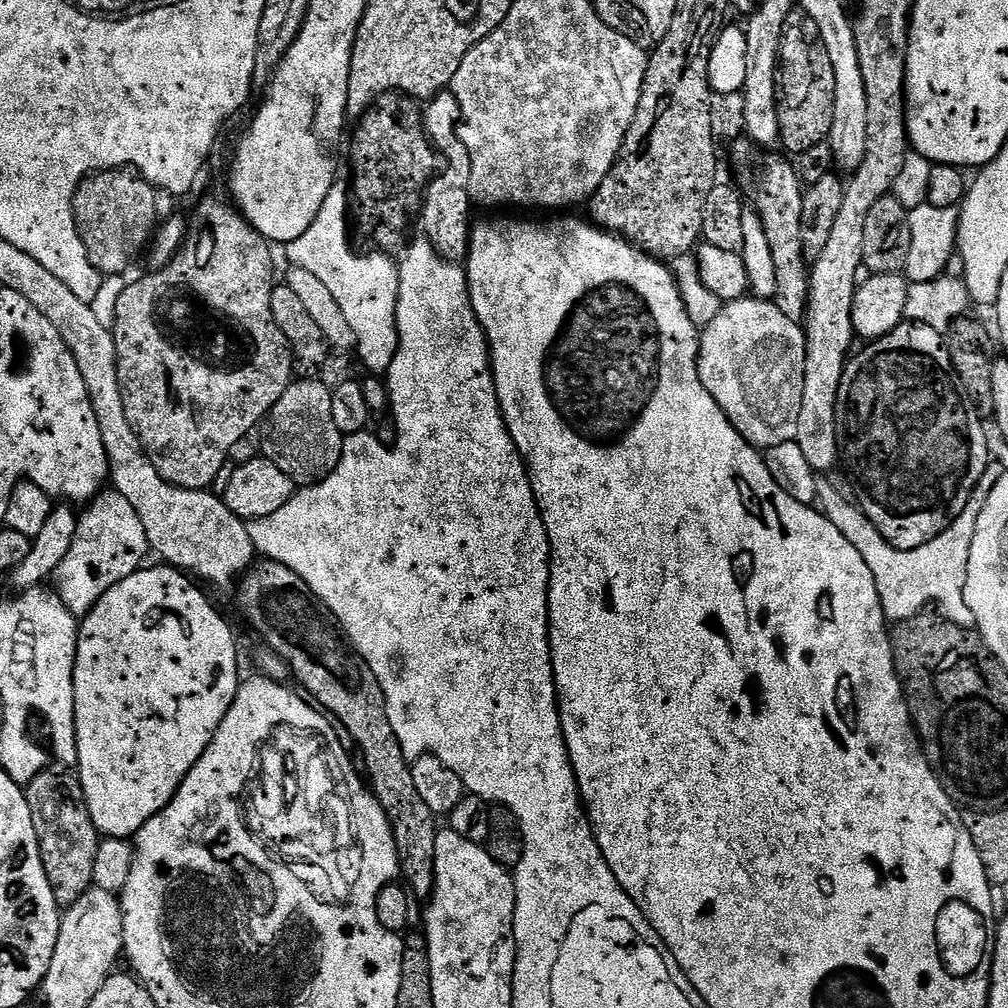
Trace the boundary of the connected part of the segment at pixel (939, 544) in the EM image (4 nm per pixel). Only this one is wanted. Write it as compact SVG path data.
M989 462L978 486L974 486L974 490L970 494L970 502L966 502L966 510L962 510L962 514L958 514L958 518L954 518L954 522L945 532L925 539L923 542L917 543L920 544L917 548L908 548L905 552L900 548L895 548L892 545L895 543L890 542L889 537L883 536L874 526L874 522L870 522L870 518L858 506L845 503L845 500L841 499L841 495L830 486L830 482L826 478L817 479L816 499L819 511L823 512L824 517L830 522L834 522L834 526L838 526L838 530L846 537L846 542L850 542L850 546L854 546L854 550L858 550L858 554L862 554L866 566L870 566L870 574L874 574L874 586L878 586L878 598L885 620L889 622L909 620L912 616L919 616L932 605L930 603L934 603L941 604L943 615L958 626L966 629L975 627L976 618L970 610L968 600L964 597L968 563L970 562L970 542L974 542L974 526L978 526L978 514L982 514L982 506L986 506L986 498L990 498L990 490L994 490L994 486L998 486L998 478L1002 478L1005 470L1005 465Z

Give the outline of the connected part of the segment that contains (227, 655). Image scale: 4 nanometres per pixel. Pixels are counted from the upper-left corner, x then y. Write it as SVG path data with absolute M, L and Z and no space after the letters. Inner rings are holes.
M149 566L141 567L140 571L130 574L130 578L118 582L118 586L106 590L106 594L102 594L102 598L99 602L88 611L88 615L83 617L78 624L80 637L78 638L76 661L74 662L74 722L72 723L72 727L76 729L74 753L76 752L76 764L80 767L80 772L78 771L78 779L80 782L80 789L84 791L84 797L88 803L90 818L94 822L94 826L100 831L101 837L111 838L113 840L128 840L129 838L135 837L136 832L142 830L142 826L146 826L146 822L150 822L150 818L154 818L154 814L158 814L170 801L172 801L174 794L182 786L186 774L198 763L202 758L204 751L208 749L209 742L214 738L214 734L218 730L222 718L226 718L226 714L230 710L230 706L236 697L236 691L240 689L242 683L242 675L240 676L240 656L236 653L236 636L232 633L231 626L224 621L223 614L220 613L210 601L208 601L207 594L200 589L203 587L201 587L191 575L181 572L178 568L173 568L171 566L159 566L160 568L148 567Z

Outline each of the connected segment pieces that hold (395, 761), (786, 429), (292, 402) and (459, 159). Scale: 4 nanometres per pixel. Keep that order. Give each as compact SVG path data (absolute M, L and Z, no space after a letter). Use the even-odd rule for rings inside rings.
M261 559L248 569L242 580L243 584L244 593L241 594L240 600L244 603L245 618L256 627L257 634L268 643L265 645L288 663L294 680L296 676L297 682L301 684L299 687L329 717L335 718L338 724L340 719L339 727L343 729L346 736L348 731L347 739L349 741L352 739L360 747L360 752L364 755L363 771L366 773L367 783L376 793L382 810L386 810L396 835L400 872L402 880L403 876L405 880L403 883L415 899L417 896L421 902L427 901L434 890L434 838L438 831L438 825L436 825L438 818L432 813L430 806L426 806L424 799L418 795L418 789L414 787L412 765L402 754L402 746L394 734L394 726L390 726L390 718L386 714L386 698L382 694L382 686L378 678L374 678L374 670L370 670L367 662L356 652L356 647L348 641L348 637L344 635L344 629L336 621L335 614L313 594L310 586L302 582L298 574L294 574L294 570L290 570L290 566L282 566L277 560Z
M755 298L727 301L721 307L718 318L710 322L700 333L698 354L698 378L702 386L722 406L722 414L738 430L738 434L757 450L782 446L782 442L795 440L798 434L798 414L802 410L802 386L806 374L806 342L803 327L797 321L786 318L775 303Z
M297 379L286 390L286 394L282 394L282 398L278 398L272 411L262 421L258 437L260 436L260 448L264 451L261 452L263 459L274 462L274 466L278 466L278 470L282 470L282 474L289 476L293 485L319 484L338 466L346 436L335 425L332 394L333 389L329 386L327 388L320 380Z
M451 90L439 92L433 100L423 105L424 135L433 147L444 156L447 168L440 176L427 185L423 193L420 216L424 218L423 235L434 246L434 250L451 264L463 265L470 254L470 238L474 227L472 208L472 167L470 154L466 154L466 146L460 141L458 131L460 123L460 107L458 98Z

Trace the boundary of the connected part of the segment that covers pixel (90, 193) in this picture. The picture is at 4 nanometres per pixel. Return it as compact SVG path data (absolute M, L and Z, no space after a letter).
M124 168L89 175L78 186L74 198L76 225L90 254L90 262L94 262L96 269L104 276L127 273L127 268L139 258L140 251L142 256L149 247L158 228L155 192L156 189L143 176Z

